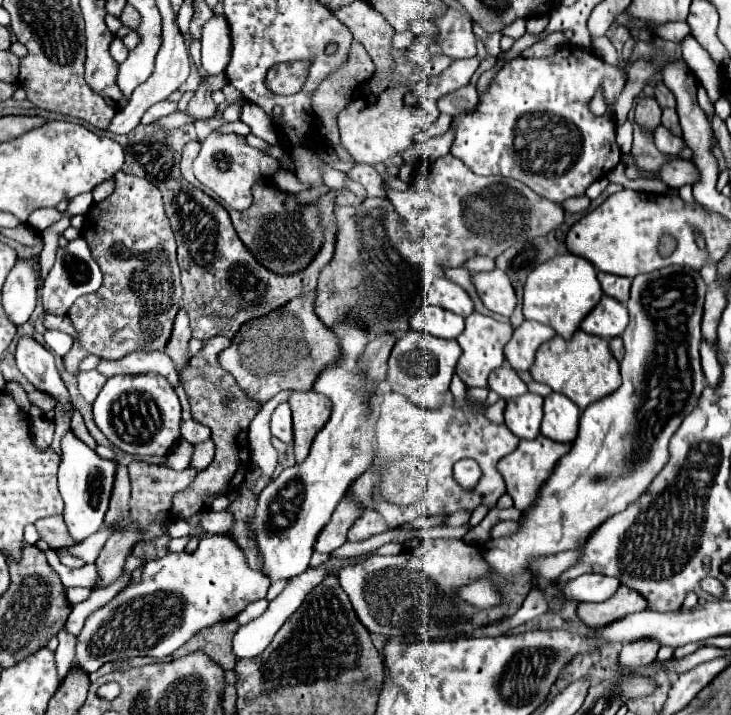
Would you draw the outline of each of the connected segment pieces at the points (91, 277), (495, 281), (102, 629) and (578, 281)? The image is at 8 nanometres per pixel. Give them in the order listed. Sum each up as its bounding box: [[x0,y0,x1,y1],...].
[[41,235,101,315],[473,269,517,317],[75,535,271,675],[523,253,603,339]]

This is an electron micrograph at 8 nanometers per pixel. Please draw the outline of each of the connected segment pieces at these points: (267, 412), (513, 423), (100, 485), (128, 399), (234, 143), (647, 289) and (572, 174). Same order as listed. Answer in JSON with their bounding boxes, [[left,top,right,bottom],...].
[[249,391,289,495],[505,393,543,439],[59,431,117,541],[93,373,181,455],[193,133,279,211],[483,267,707,577],[451,43,625,203]]

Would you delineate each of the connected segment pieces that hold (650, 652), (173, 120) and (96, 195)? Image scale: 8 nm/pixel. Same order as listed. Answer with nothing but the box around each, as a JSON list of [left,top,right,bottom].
[[619,641,661,667],[157,113,195,129],[93,179,115,203]]

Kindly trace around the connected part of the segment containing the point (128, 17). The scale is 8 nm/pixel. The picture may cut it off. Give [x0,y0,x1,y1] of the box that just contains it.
[119,7,141,29]

